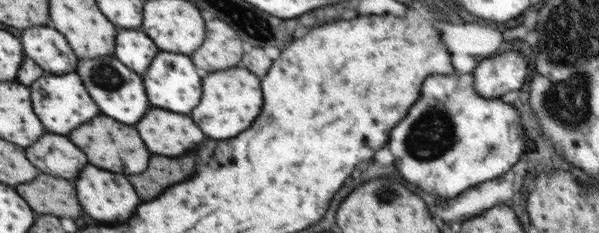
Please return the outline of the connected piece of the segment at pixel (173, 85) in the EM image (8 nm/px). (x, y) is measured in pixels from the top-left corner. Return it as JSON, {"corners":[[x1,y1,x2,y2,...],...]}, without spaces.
{"corners":[[161,51,153,59,147,73,143,75,143,83,145,83,147,97,149,97,151,105,161,107,161,109,169,109,175,113,185,113,185,115,191,113,191,109,199,103,199,97,201,97,201,77,197,75,197,69,191,63,191,59,181,53]]}

